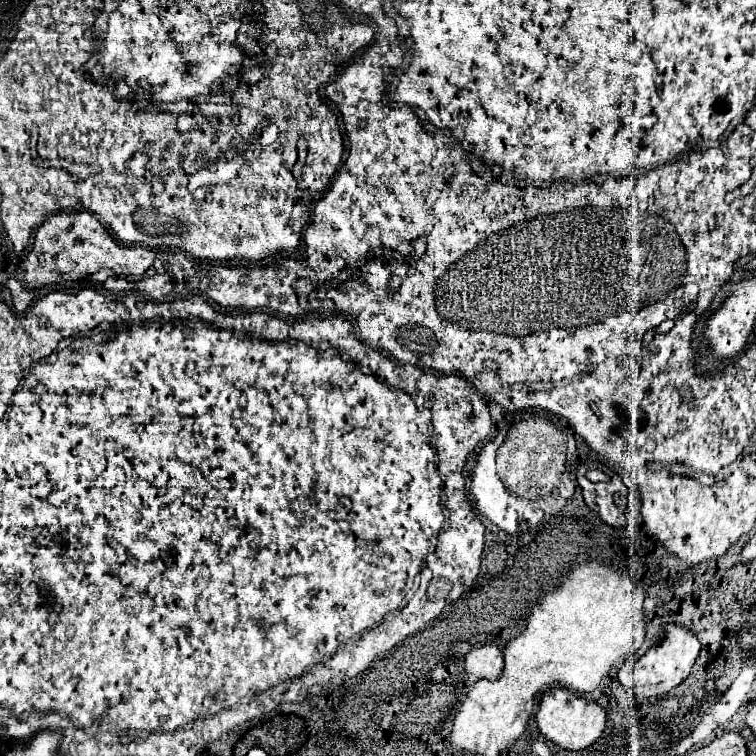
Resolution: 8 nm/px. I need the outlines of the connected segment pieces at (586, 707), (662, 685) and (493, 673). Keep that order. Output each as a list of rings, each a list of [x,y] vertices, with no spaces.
[[[553,688],[553,690],[547,690],[541,698],[541,704],[537,710],[537,726],[547,740],[561,746],[563,750],[583,750],[583,748],[589,748],[603,734],[605,712],[593,700],[573,694],[567,688]]]
[[[669,624],[665,628],[665,638],[651,646],[637,662],[625,662],[617,674],[619,682],[631,690],[635,690],[637,696],[645,696],[645,698],[653,698],[653,696],[663,696],[669,694],[675,686],[679,686],[691,672],[695,658],[699,656],[701,644],[697,640],[697,636],[691,630],[679,628],[675,624]]]
[[[487,644],[485,648],[475,648],[465,658],[465,670],[475,678],[497,680],[503,672],[503,652],[499,646]]]

